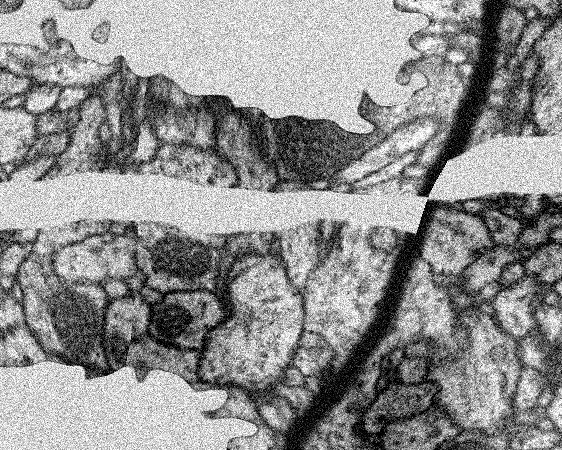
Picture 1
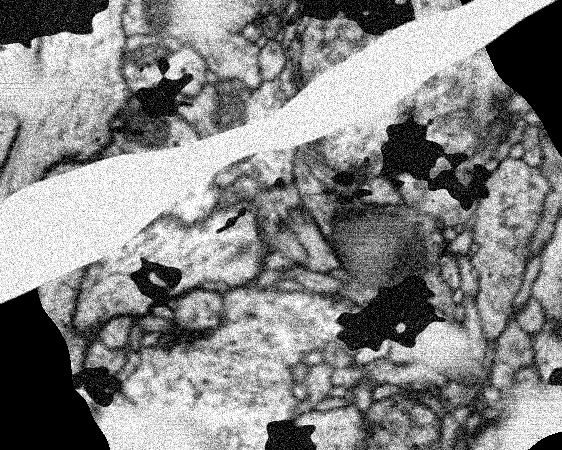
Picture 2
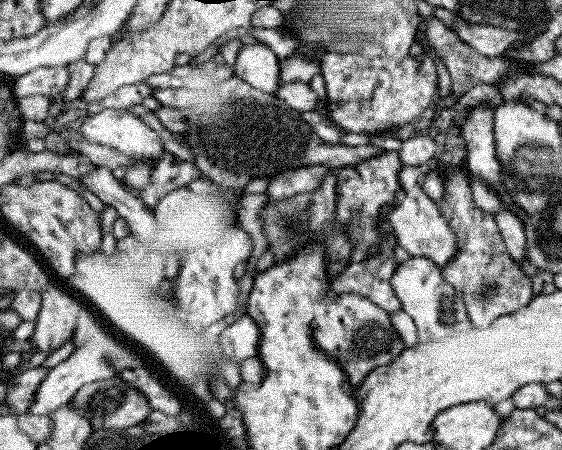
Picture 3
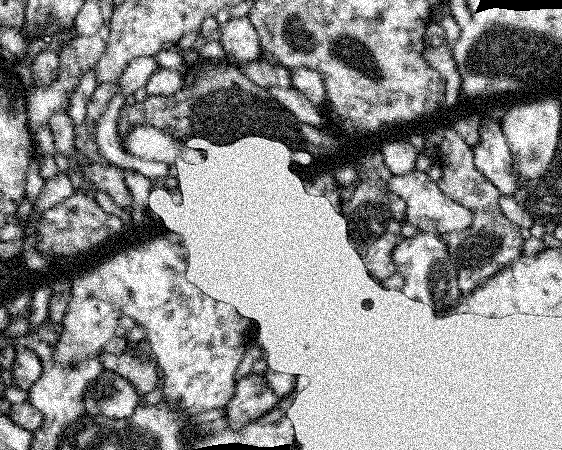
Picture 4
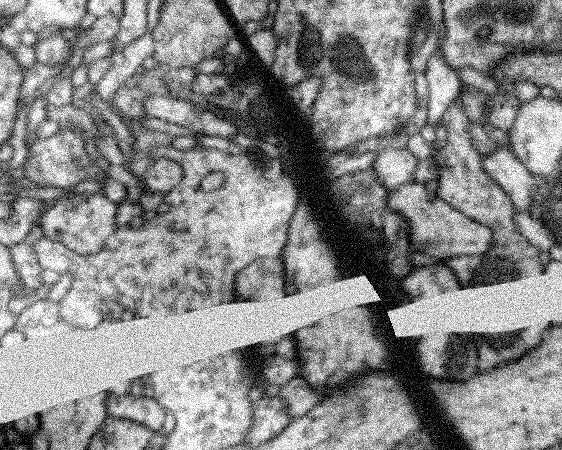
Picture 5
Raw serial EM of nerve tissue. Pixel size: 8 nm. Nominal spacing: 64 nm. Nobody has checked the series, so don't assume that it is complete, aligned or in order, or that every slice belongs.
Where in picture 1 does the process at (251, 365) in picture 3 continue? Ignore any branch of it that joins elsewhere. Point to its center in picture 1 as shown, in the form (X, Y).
(294, 378)

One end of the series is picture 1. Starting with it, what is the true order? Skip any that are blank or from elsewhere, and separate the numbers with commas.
1, 5, 4, 2, 3

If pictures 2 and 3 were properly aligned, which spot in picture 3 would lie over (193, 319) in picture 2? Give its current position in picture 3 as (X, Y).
(231, 349)

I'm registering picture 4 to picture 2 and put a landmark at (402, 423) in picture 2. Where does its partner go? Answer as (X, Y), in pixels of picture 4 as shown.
(88, 229)

